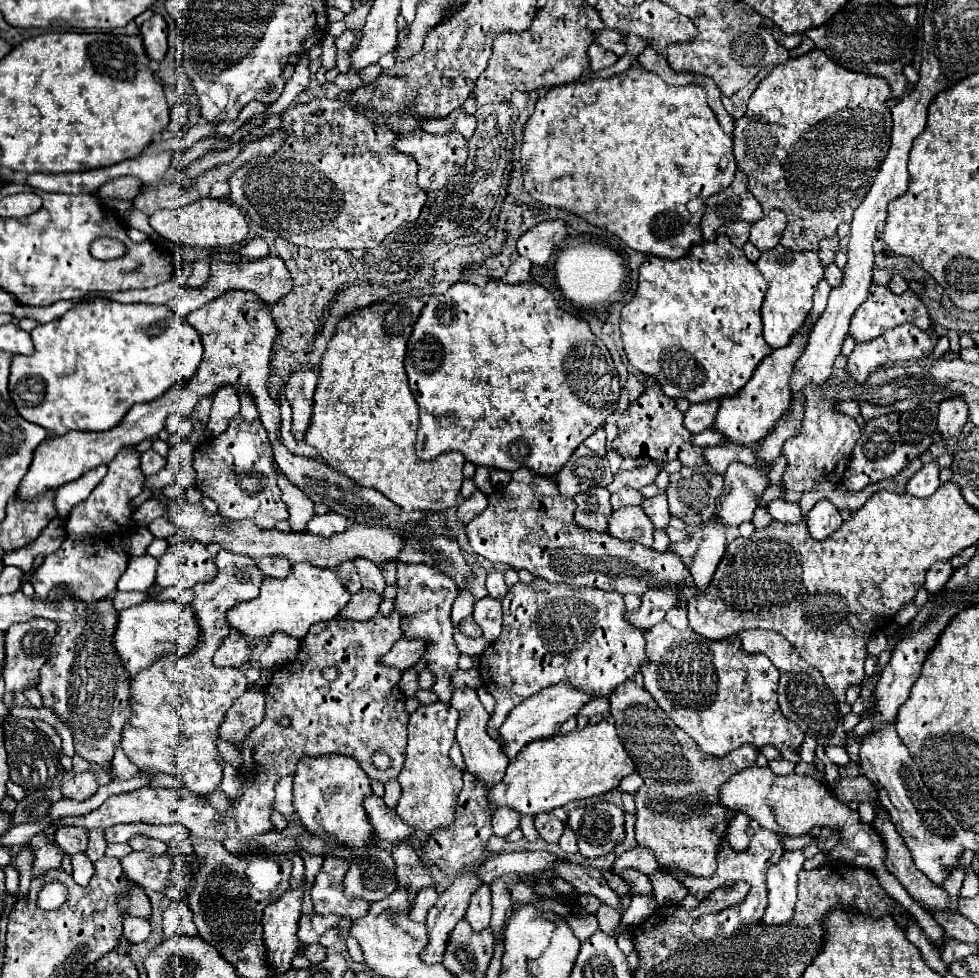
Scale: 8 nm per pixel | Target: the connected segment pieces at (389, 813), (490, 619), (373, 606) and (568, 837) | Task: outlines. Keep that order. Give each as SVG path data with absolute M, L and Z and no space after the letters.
M370 796L364 800L364 808L368 812L370 824L376 830L376 838L386 840L386 842L394 842L394 840L404 840L412 834L412 828L406 826L400 816L396 814L396 810L390 810L382 798L378 796Z
M490 596L482 598L474 606L474 622L482 628L484 638L488 642L494 642L502 632L502 602L494 600Z
M360 590L358 594L352 594L352 600L340 612L338 618L346 618L346 620L368 620L368 618L376 616L382 600L384 598L378 592L374 592L374 590Z
M568 826L564 828L564 834L562 834L562 838L560 838L558 846L560 846L560 850L562 850L564 854L576 854L576 852L578 852L576 834L574 834L574 832L572 832Z

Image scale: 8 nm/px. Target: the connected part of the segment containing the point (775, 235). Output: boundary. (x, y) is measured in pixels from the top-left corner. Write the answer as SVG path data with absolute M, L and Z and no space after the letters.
M772 210L770 214L766 214L760 222L754 222L752 224L752 230L750 230L750 242L760 250L760 252L766 252L766 250L772 250L782 232L786 228L786 214L782 210Z

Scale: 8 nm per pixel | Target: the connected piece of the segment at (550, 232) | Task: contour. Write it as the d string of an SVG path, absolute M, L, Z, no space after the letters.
M562 220L544 222L530 228L526 234L520 236L516 248L520 256L526 256L532 264L548 264L552 250L558 246L560 240L566 236L566 226Z

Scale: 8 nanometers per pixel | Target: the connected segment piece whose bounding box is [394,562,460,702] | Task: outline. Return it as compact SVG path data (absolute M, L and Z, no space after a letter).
M398 562L398 596L396 596L396 604L394 610L404 614L402 620L402 628L404 628L404 636L408 638L424 638L428 642L428 652L426 652L426 662L428 668L436 674L436 684L434 684L434 692L440 694L438 698L442 702L450 702L450 694L454 690L452 682L450 682L450 674L454 670L458 670L456 662L458 662L458 648L454 644L452 638L452 620L450 620L450 612L452 612L452 604L458 596L458 588L452 582L452 578L444 576L440 570L426 566L426 564L402 564Z

